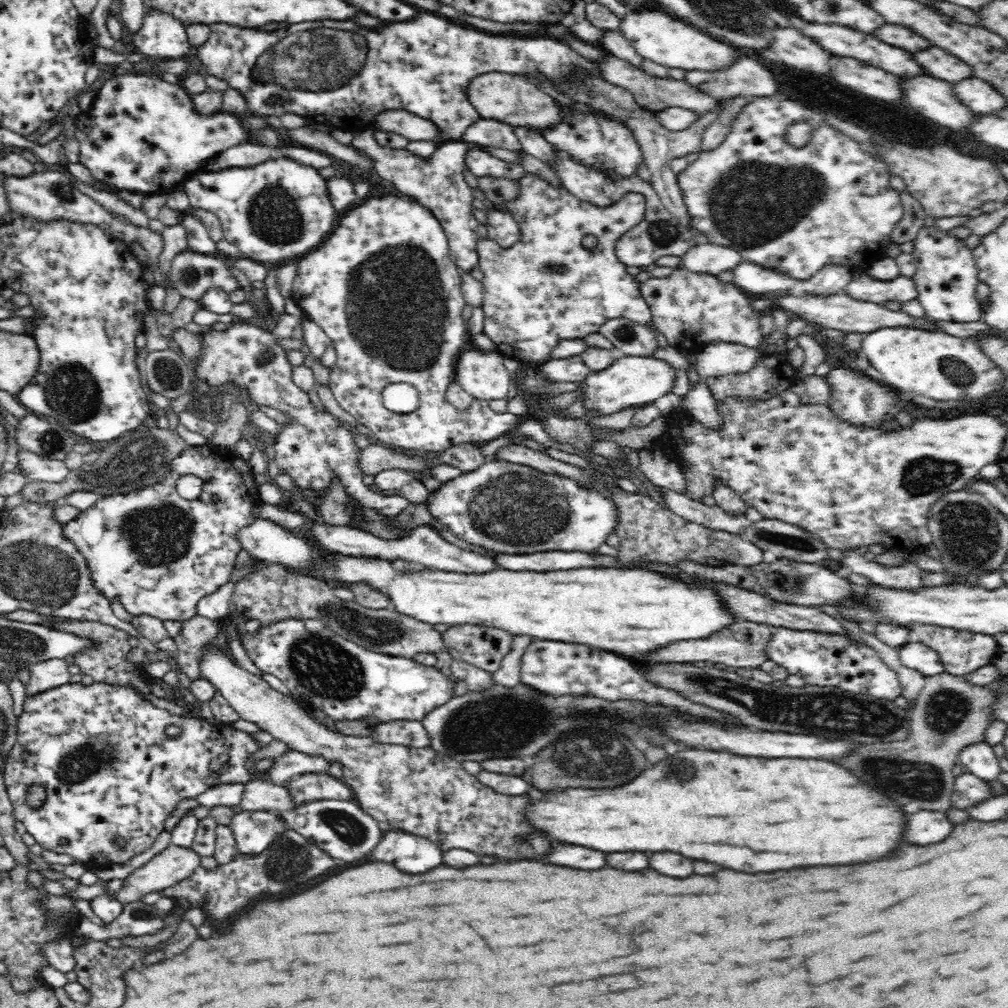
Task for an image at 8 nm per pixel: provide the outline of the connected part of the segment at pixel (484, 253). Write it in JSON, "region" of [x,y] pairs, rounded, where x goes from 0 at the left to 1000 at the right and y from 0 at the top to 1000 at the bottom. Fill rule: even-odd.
{"region":[[[528,172],[514,178],[513,185],[514,194],[503,200],[502,206],[515,222],[516,240],[508,246],[497,246],[486,236],[476,236],[473,241],[473,266],[480,271],[477,293],[480,299],[477,306],[481,313],[479,331],[491,341],[490,348],[514,358],[537,360],[545,356],[548,346],[556,338],[593,330],[595,323],[608,315],[619,314],[633,321],[645,322],[646,309],[635,290],[636,282],[631,282],[630,274],[621,270],[622,265],[610,252],[611,240],[639,216],[639,193],[623,191],[607,204],[594,205],[571,196],[562,188],[552,188]],[[581,233],[593,236],[592,244],[586,249],[580,248],[576,242]]]}

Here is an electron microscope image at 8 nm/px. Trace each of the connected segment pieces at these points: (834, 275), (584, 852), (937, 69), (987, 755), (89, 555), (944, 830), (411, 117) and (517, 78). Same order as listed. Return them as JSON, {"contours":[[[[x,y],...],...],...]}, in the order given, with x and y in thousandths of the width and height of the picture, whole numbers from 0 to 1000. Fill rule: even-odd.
{"contours":[[[[820,263],[805,276],[792,279],[790,284],[785,286],[784,291],[790,295],[799,294],[799,292],[822,294],[836,290],[847,275],[848,270],[843,269],[843,265]]],[[[552,837],[546,845],[542,855],[575,861],[575,863],[593,863],[595,859],[601,859],[601,847],[595,843],[585,843],[571,837]]],[[[925,46],[917,52],[909,51],[906,56],[910,63],[917,65],[923,76],[933,77],[935,80],[949,82],[965,75],[964,66],[953,58],[937,52],[935,48]]],[[[977,735],[965,737],[952,748],[953,757],[960,762],[960,766],[973,775],[980,776],[988,776],[993,766],[990,753],[985,741]]],[[[208,440],[187,442],[175,454],[169,456],[167,464],[165,473],[139,486],[127,490],[111,490],[98,494],[89,504],[82,506],[77,513],[66,519],[64,531],[65,534],[70,535],[74,539],[75,545],[80,547],[83,554],[86,555],[86,561],[90,564],[94,581],[105,590],[109,598],[115,594],[133,612],[147,610],[160,616],[177,615],[177,617],[181,617],[188,615],[188,613],[192,613],[195,610],[195,599],[199,593],[214,587],[221,579],[227,576],[226,571],[228,571],[234,552],[239,546],[239,538],[235,536],[235,528],[238,528],[243,522],[248,522],[255,516],[252,502],[258,500],[254,496],[257,482],[252,480],[253,470],[250,469],[246,457],[238,454],[234,448],[226,448],[223,443],[218,444],[218,442],[211,440],[210,444],[208,444]],[[185,470],[195,471],[196,474],[201,476],[199,491],[192,496],[183,495],[175,487],[175,477],[181,474],[181,472],[185,472]]],[[[931,805],[909,806],[901,808],[901,825],[899,833],[909,835],[913,839],[921,839],[925,835],[933,835],[933,831],[940,831],[944,825],[944,815],[938,812],[938,807]]],[[[384,109],[372,117],[371,125],[373,125],[373,129],[399,133],[405,140],[438,141],[437,130],[429,120],[417,117],[403,109]]],[[[497,71],[476,73],[464,84],[463,94],[464,100],[472,105],[478,117],[492,118],[509,126],[546,127],[547,124],[552,124],[558,119],[560,112],[554,101],[551,101],[546,94],[515,73]]]]}

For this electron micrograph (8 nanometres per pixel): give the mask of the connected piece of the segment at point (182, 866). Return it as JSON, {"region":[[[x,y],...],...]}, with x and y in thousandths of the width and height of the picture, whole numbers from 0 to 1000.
{"region":[[[169,836],[165,843],[131,865],[124,872],[126,879],[114,890],[125,897],[138,894],[143,887],[169,881],[187,871],[199,858],[198,852],[198,848],[189,840],[182,841]]]}

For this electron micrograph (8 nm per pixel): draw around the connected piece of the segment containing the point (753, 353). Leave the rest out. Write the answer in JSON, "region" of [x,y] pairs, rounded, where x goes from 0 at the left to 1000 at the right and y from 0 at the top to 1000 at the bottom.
{"region":[[[708,337],[692,348],[689,364],[698,377],[701,374],[743,369],[755,354],[756,350],[752,345]]]}

